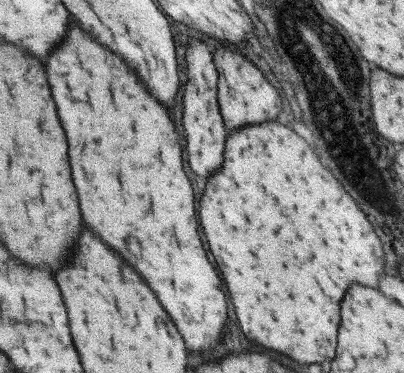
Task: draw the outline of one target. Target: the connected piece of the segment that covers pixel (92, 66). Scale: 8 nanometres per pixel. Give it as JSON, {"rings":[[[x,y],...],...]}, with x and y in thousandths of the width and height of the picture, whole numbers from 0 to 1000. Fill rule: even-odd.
{"rings":[[[176,59],[176,80],[166,91],[166,113],[156,113],[156,123],[136,129],[136,139],[126,145],[126,155],[116,161],[116,209],[121,209],[121,231],[126,236],[126,252],[131,268],[139,276],[139,298],[146,322],[153,332],[158,357],[163,359],[166,383],[171,391],[171,440],[181,445],[176,461],[181,461],[181,488],[191,499],[191,520],[196,520],[196,552],[200,552],[200,579],[205,579],[205,601],[215,611],[225,611],[265,660],[275,660],[280,670],[295,676],[295,686],[324,708],[344,740],[354,740],[369,761],[369,772],[389,788],[389,804],[399,810],[399,820],[413,831],[413,842],[428,853],[438,885],[448,890],[453,912],[458,912],[458,928],[468,944],[512,944],[522,933],[537,928],[537,917],[547,917],[552,906],[552,874],[562,863],[562,799],[552,788],[552,761],[547,761],[547,745],[537,740],[527,708],[517,702],[512,681],[507,681],[507,665],[502,665],[502,649],[498,649],[498,633],[493,633],[493,617],[488,617],[488,584],[483,584],[483,552],[478,552],[478,536],[483,536],[483,520],[478,520],[478,499],[473,499],[473,483],[463,477],[463,466],[453,461],[453,413],[448,413],[448,386],[443,386],[443,370],[438,370],[438,354],[433,354],[433,338],[413,306],[413,295],[403,284],[394,284],[394,273],[384,273],[379,257],[364,252],[364,241],[354,241],[349,220],[339,214],[339,204],[329,198],[324,182],[314,182],[295,150],[275,145],[270,134],[255,134],[240,113],[230,113],[210,86],[196,80],[196,70],[186,59]]]}

